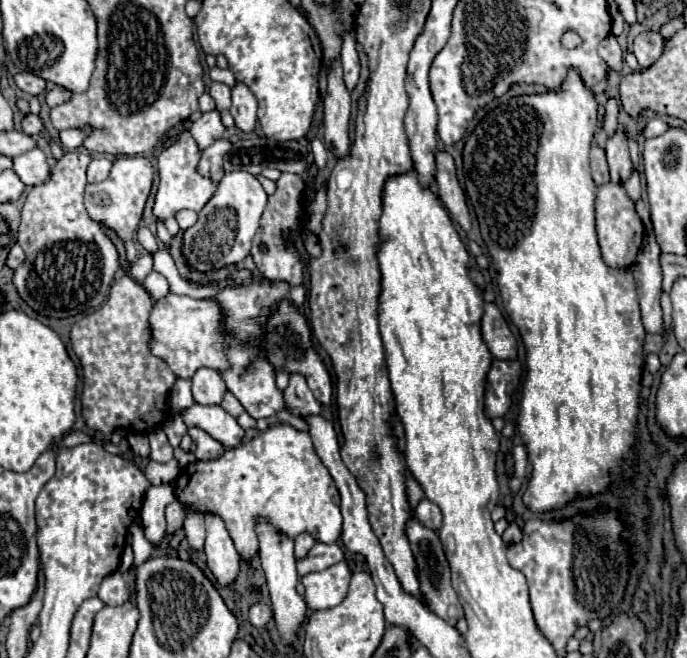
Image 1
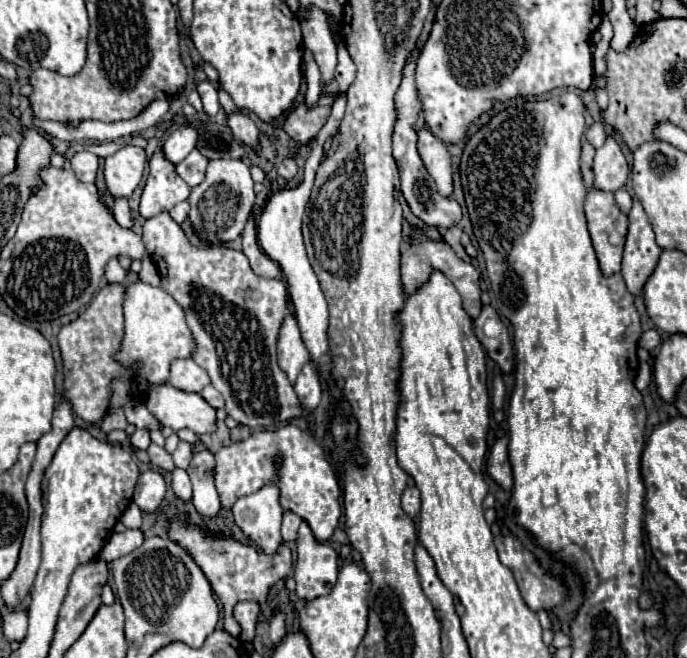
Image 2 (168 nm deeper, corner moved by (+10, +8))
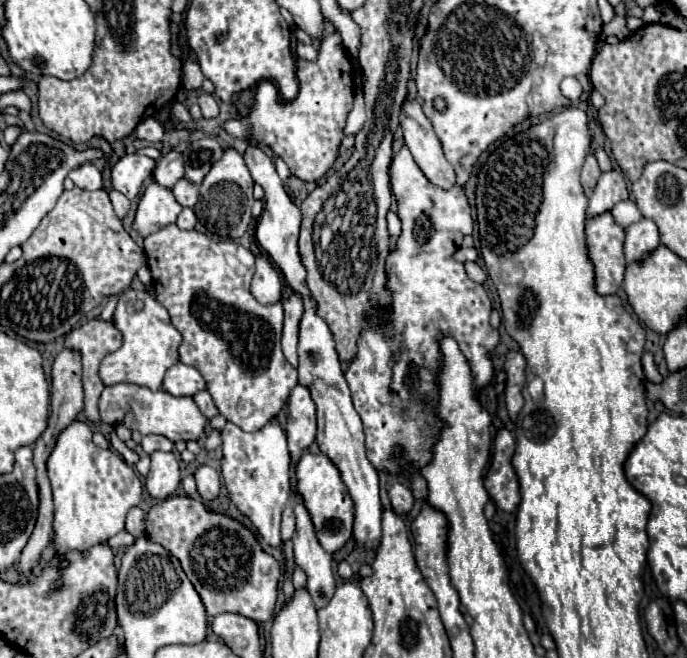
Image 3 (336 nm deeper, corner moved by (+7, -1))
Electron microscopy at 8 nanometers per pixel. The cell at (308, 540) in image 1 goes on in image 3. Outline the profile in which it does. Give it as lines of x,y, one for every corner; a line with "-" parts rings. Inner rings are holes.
287,507
283,511
283,521
281,521
281,539
289,541
293,533
295,533
295,515
293,515
293,509

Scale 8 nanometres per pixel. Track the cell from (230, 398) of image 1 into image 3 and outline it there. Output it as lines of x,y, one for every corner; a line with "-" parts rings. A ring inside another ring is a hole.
199,391
193,399
195,399
197,407
203,411
203,415
205,415
207,419
213,419
215,415
219,415
219,411
217,411
217,407
215,407
215,403
213,403
209,391

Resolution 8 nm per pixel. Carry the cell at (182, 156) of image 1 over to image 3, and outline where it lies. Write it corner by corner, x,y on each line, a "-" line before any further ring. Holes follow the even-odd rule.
151,183
137,207
135,215
135,229
147,237
149,233
159,231
161,227
175,223
177,215
183,211
183,207
173,199
173,191
167,187
161,187
159,183

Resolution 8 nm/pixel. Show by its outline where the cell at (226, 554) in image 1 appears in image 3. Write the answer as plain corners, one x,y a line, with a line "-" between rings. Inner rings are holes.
201,465
195,471
195,479
197,479
197,491
201,495
203,501
213,501
219,497
219,489
221,489
221,475
217,473
215,467
211,465

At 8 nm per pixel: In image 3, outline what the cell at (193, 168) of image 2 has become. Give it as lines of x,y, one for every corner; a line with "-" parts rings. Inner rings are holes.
179,179
173,187
173,195
177,197
177,201
183,205
183,207
193,207
199,199
199,183
189,183
189,179

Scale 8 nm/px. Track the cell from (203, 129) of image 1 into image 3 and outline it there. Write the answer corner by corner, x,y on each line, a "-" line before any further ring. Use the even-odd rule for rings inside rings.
171,149
169,153
165,153
159,161
157,167
153,171
153,179
165,187
173,187
181,177
185,175
185,167
183,167
183,159
181,153
177,149

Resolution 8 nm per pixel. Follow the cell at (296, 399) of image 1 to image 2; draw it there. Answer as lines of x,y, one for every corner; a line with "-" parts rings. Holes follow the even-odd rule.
288,314
282,322
280,334
278,334
278,364
288,374
290,382
294,384
296,376
300,374
302,366
310,360
308,350
300,338
298,322
292,314

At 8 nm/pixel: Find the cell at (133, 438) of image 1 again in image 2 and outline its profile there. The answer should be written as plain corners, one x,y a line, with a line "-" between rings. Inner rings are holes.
136,430
132,436
130,436
134,448
138,450
146,450
150,446
150,432
148,430

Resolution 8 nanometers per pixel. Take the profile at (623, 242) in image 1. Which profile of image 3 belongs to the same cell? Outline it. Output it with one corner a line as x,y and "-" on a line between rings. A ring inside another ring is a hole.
601,213
589,217
585,223
589,257
595,265
595,287
599,295
617,293
625,279
625,255
623,241
625,231
613,221
613,215

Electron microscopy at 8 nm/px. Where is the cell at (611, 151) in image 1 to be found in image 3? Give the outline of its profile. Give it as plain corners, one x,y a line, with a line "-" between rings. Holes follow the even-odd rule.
605,171
601,179
597,181
597,187
593,195
589,197
589,207
587,207
587,217
611,211
615,203
627,199
627,183
621,171

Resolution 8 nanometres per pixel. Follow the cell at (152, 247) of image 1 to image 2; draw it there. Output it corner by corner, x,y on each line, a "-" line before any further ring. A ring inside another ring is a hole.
116,198
114,206
112,206
112,212
114,212
114,220
120,226
132,228
132,216
130,216
130,208
128,208
128,198

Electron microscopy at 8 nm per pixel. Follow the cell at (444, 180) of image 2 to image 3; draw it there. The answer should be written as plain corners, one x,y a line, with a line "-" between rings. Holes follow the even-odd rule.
405,101
401,109
401,125
405,145
425,177
441,189
451,189
455,185
455,171
445,159
441,143
417,101

